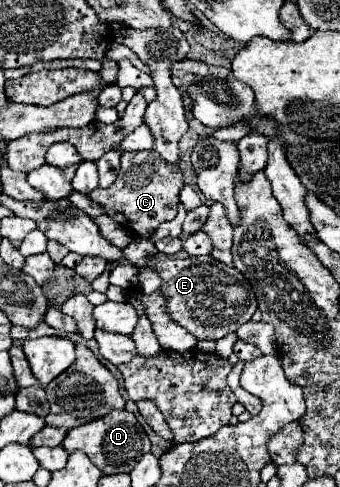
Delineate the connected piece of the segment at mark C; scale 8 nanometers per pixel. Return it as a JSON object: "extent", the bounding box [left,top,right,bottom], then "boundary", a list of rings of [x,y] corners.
{"extent":[86,152,184,238],"boundary":[[[124,152],[122,168],[118,172],[116,182],[110,188],[96,188],[86,196],[106,208],[108,216],[120,216],[126,228],[134,230],[134,234],[146,238],[158,224],[172,220],[176,216],[178,192],[184,186],[182,172],[178,168],[168,166],[156,152]]]}

